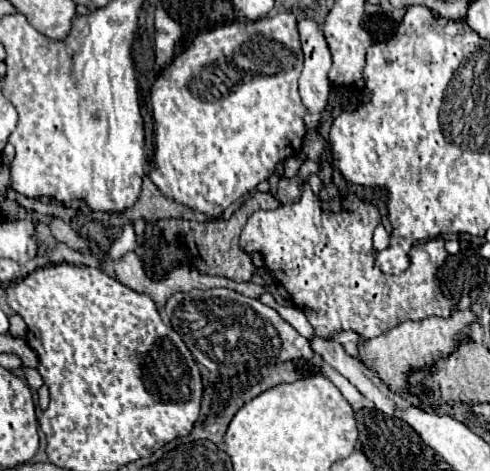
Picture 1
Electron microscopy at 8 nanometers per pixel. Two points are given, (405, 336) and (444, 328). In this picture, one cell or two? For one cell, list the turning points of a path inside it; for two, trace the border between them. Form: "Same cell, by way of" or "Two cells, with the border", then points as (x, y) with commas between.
Same cell, by way of (412, 329), (430, 327), (442, 323)

